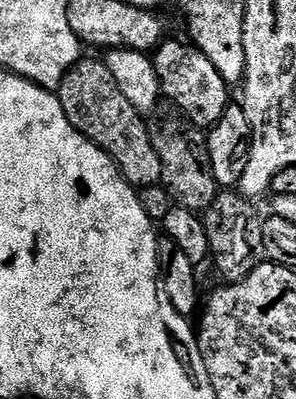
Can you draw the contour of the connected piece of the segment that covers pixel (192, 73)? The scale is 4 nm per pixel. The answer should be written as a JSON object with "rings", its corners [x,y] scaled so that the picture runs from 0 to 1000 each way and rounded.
{"rings":[[[557,95],[520,130],[541,236],[652,308],[642,308],[652,321],[713,323],[777,266],[777,211],[757,201],[750,183],[736,183],[736,173],[723,173],[723,153],[709,153],[709,143],[686,138],[645,105],[618,105]]]}

